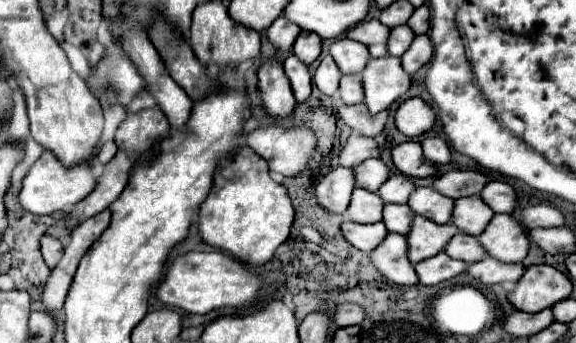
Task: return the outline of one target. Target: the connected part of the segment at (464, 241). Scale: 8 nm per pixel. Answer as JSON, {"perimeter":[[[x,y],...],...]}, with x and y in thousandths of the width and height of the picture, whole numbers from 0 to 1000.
{"perimeter":[[[797,679],[790,685],[776,720],[773,720],[773,738],[786,755],[800,755],[807,767],[825,767],[825,761],[835,761],[832,749],[797,749],[797,743],[842,743],[845,749],[845,732],[839,726],[839,714],[821,691],[821,685],[811,685],[811,679]]]}

